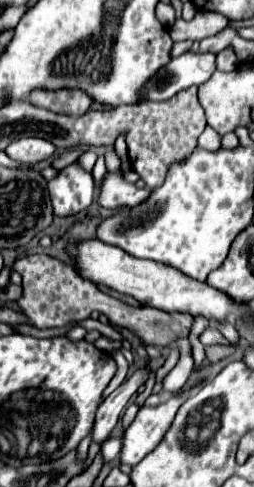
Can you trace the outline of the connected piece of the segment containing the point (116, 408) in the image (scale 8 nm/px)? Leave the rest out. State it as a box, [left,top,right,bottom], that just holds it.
[92,369,148,445]

